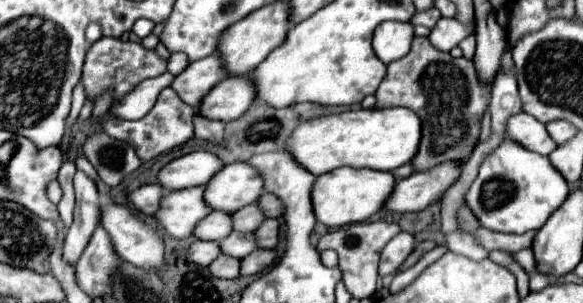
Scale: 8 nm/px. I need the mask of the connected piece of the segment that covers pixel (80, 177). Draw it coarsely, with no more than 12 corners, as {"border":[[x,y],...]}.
{"border":[[75,172],[73,224],[63,258],[79,260],[99,226],[103,202],[95,180]]}

